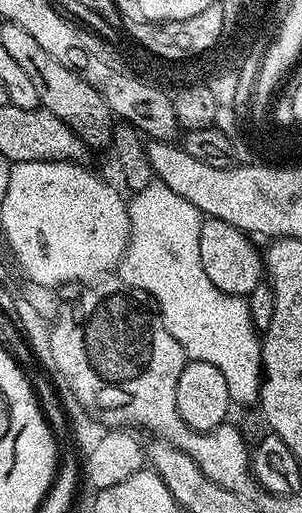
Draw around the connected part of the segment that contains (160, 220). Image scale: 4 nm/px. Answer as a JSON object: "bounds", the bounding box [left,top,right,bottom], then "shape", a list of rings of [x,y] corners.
{"bounds":[115,181,261,400],"shape":[[[159,181],[151,182],[142,191],[136,192],[128,200],[129,209],[129,244],[123,253],[121,262],[115,271],[122,283],[140,291],[146,291],[154,303],[161,299],[157,307],[165,303],[165,299],[173,299],[173,319],[165,327],[177,327],[181,335],[175,336],[189,361],[207,361],[207,365],[215,365],[219,373],[227,381],[227,393],[230,400],[235,395],[259,395],[261,389],[261,339],[259,332],[253,327],[248,302],[240,295],[224,295],[203,273],[203,261],[199,261],[199,231],[203,222],[201,212],[191,205],[191,201],[183,201],[179,193],[175,193]]]}

